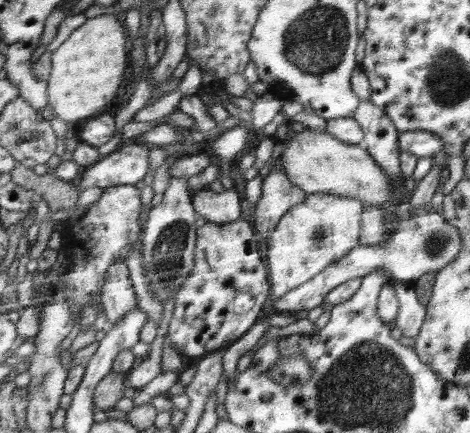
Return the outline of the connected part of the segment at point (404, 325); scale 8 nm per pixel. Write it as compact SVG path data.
M389 278L388 283L394 287L396 300L399 302L394 326L402 331L404 337L415 339L420 333L427 310L417 297L414 282Z

